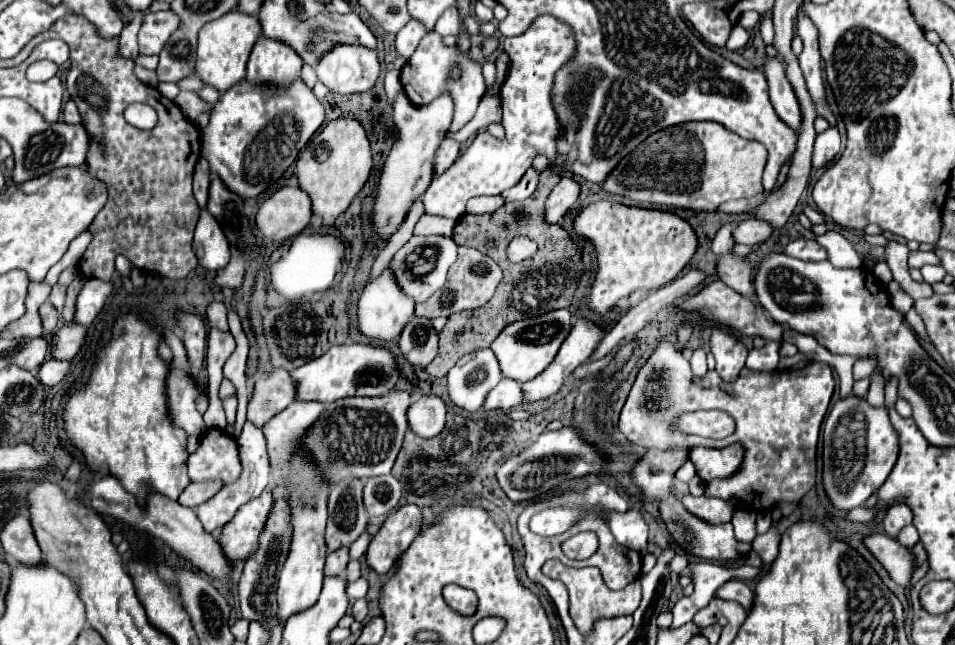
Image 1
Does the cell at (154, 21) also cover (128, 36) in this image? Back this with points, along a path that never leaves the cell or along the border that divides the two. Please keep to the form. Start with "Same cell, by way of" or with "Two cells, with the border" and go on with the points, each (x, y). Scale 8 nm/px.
Two cells, with the border (140, 53), (138, 45), (138, 35), (139, 30), (143, 25), (146, 11)

